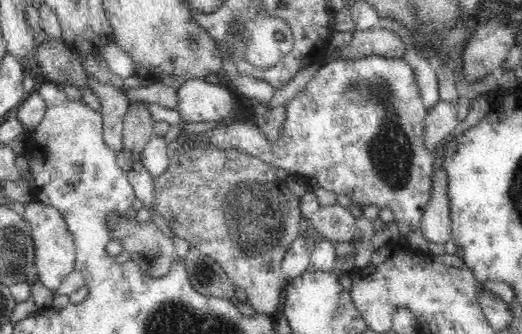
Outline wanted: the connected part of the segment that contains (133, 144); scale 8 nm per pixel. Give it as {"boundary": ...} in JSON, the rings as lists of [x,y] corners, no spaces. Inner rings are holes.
{"boundary":[[[141,100],[130,102],[128,110],[123,116],[125,151],[141,153],[152,137],[151,131],[155,122],[151,118],[147,105],[147,102]]]}

